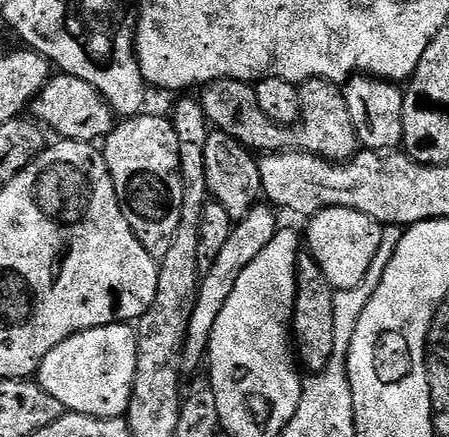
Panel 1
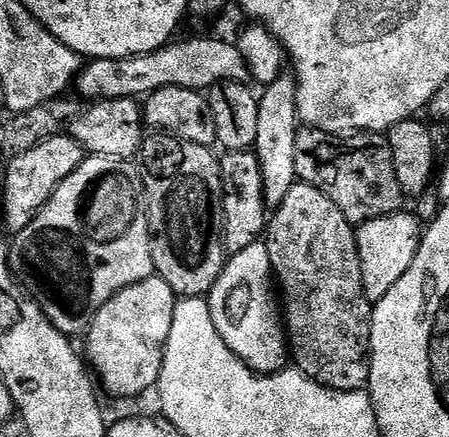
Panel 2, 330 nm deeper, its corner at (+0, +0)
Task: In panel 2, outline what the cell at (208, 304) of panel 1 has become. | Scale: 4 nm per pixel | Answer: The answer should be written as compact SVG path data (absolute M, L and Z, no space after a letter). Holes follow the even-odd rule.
M282 74L273 84L259 93L258 138L254 149L262 166L264 203L269 209L276 209L290 194L290 186L298 183L294 158L296 157L296 134L298 131L298 101L296 82L291 75Z

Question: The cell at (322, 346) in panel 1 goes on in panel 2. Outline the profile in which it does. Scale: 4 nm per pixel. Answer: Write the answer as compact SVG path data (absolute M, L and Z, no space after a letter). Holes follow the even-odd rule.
M298 182L294 186L290 186L290 194L286 194L286 198L282 198L280 205L271 213L266 224L266 243L270 254L272 274L278 285L279 295L282 297L282 323L286 329L291 363L301 372L306 373L314 382L327 388L333 388L339 392L361 391L370 378L370 366L372 365L370 357L372 354L372 310L374 304L369 300L366 290L362 286L362 258L358 254L356 228L348 221L346 214L342 214L342 210L338 210L338 206L334 206L334 202L330 202L330 198L326 198L326 194L322 194L322 190Z

